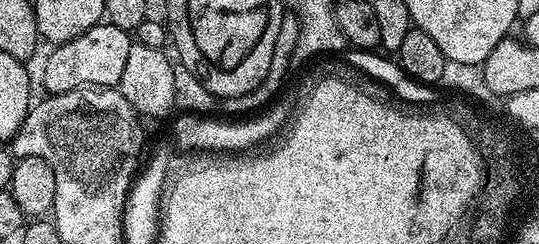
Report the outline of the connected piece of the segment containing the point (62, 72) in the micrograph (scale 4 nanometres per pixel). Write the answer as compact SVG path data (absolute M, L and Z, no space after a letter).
M108 23L91 27L75 39L50 48L49 58L45 61L45 70L41 81L45 84L44 92L52 95L75 91L82 87L117 87L123 79L123 67L127 67L127 55L131 37L126 30Z

